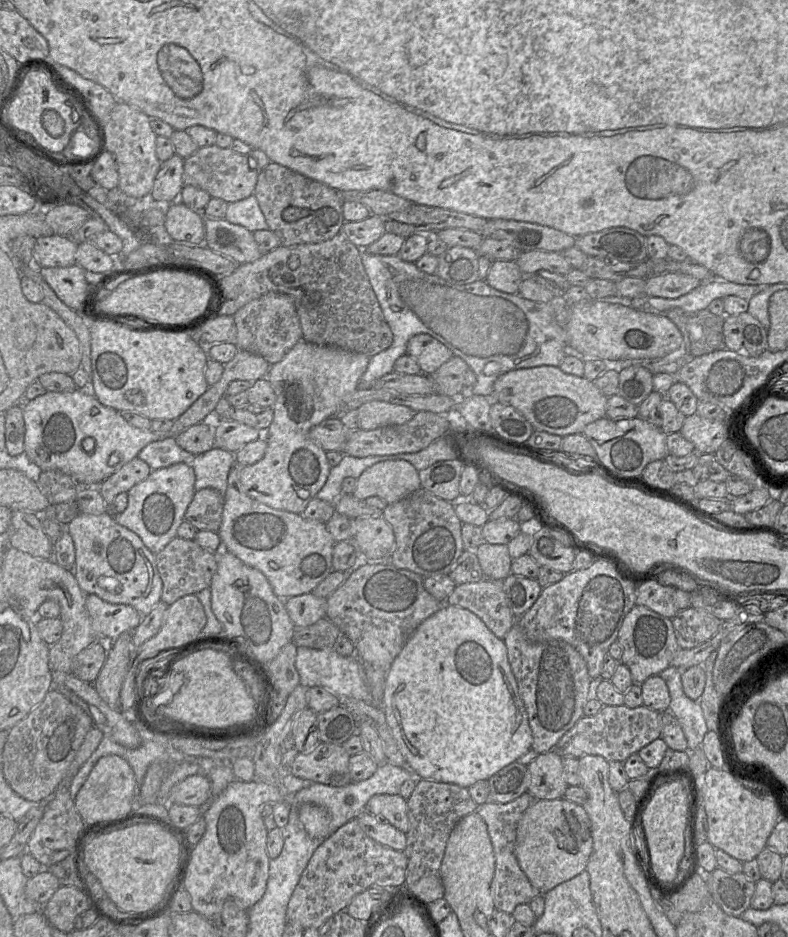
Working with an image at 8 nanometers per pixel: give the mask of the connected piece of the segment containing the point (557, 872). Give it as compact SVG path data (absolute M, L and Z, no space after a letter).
M564 797L535 799L517 826L515 856L520 868L541 895L584 871L592 848L591 822L585 809Z

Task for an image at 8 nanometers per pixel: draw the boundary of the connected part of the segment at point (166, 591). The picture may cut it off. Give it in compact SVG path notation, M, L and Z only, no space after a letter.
M179 537L172 539L159 553L155 554L156 566L163 582L161 601L173 604L186 595L196 595L209 588L217 570L217 555L199 546L194 540Z

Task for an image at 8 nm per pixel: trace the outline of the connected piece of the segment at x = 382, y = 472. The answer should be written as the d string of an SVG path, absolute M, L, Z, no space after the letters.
M405 460L378 462L357 478L352 495L363 501L376 496L387 504L398 502L421 488L418 472Z

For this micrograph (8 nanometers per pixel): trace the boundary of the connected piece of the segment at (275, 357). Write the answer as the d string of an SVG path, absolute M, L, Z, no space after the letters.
M268 293L239 309L234 315L238 349L260 355L269 364L276 364L302 339L300 320L292 298Z

